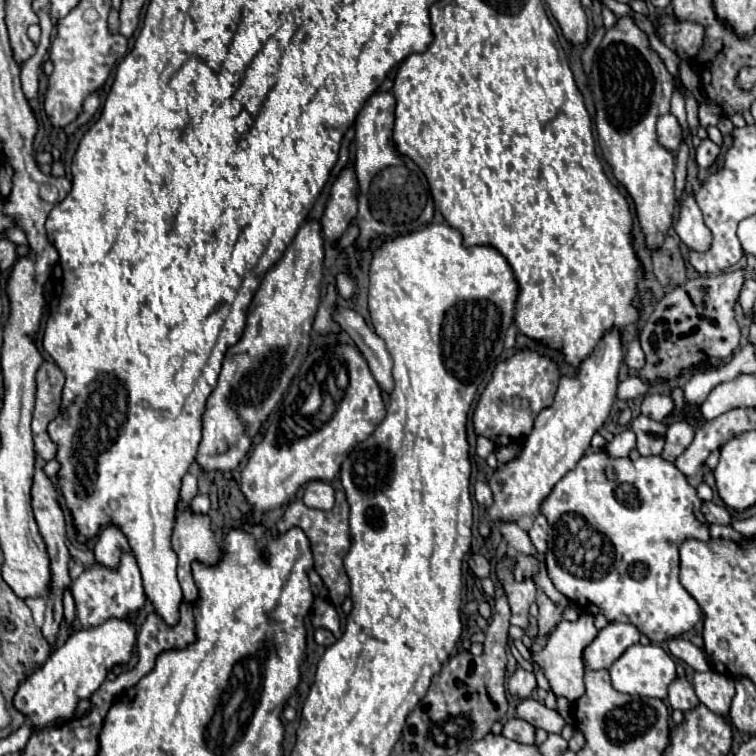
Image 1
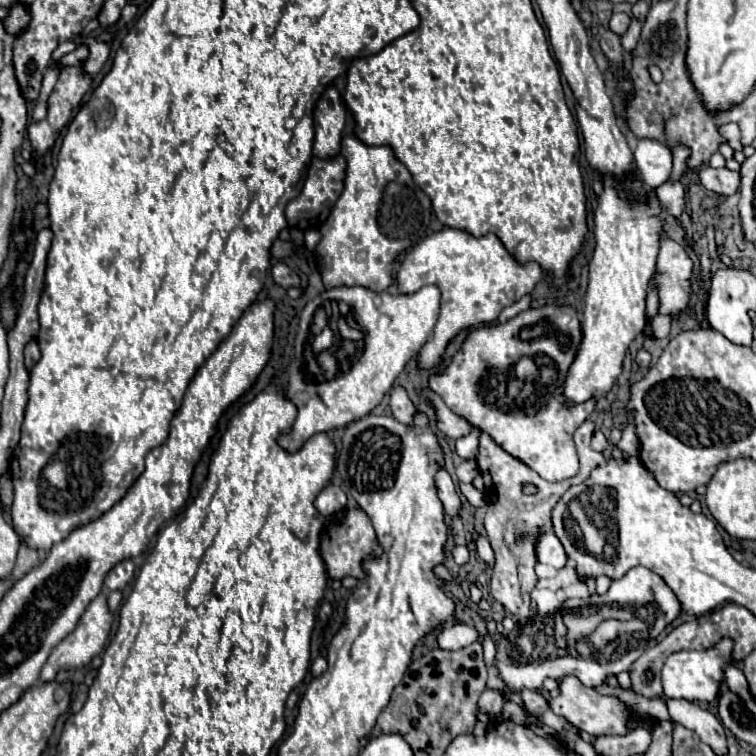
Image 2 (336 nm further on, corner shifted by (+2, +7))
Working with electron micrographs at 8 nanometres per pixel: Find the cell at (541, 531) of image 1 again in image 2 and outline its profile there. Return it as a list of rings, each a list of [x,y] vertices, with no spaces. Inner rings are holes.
[[[541,530],[539,538],[535,542],[535,552],[537,552],[537,560],[543,564],[551,564],[555,568],[563,568],[567,562],[565,550],[559,542],[559,538],[551,532],[551,530]]]

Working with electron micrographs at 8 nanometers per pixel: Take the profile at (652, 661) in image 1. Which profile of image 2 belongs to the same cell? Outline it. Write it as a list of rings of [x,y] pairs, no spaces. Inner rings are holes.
[[[721,640],[717,644],[717,650],[681,650],[671,654],[661,670],[663,676],[663,691],[669,698],[685,698],[691,702],[711,702],[717,698],[721,682],[723,682],[723,670],[727,664],[733,664],[729,658],[731,654],[731,640]]]

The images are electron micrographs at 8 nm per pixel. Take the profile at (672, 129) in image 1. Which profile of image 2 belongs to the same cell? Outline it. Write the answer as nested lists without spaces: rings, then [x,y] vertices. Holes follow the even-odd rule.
[[[641,138],[637,144],[635,164],[641,170],[643,184],[647,184],[649,188],[657,188],[671,174],[671,168],[673,168],[671,150],[659,140]]]

